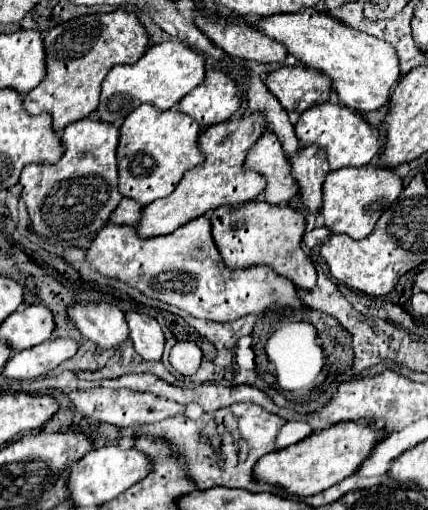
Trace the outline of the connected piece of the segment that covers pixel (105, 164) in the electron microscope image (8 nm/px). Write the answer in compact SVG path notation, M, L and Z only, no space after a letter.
M94 115L74 121L62 133L64 155L54 165L28 165L20 175L22 195L26 203L32 229L52 243L70 243L80 237L98 233L118 207L122 195L118 193L116 147L118 129Z

